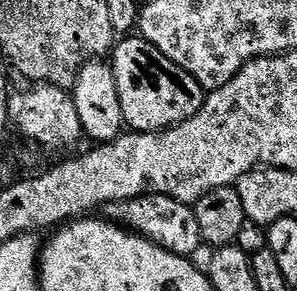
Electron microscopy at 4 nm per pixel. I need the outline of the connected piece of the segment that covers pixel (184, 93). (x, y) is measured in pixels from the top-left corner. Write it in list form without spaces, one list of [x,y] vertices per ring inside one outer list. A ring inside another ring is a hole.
[[[126,36],[114,46],[112,51],[112,65],[116,76],[116,88],[120,92],[120,108],[124,112],[124,123],[131,131],[139,134],[157,134],[160,130],[168,130],[172,126],[179,126],[182,122],[187,122],[196,112],[200,112],[204,101],[204,91],[202,85],[184,68],[172,64],[160,48],[148,44],[140,36]]]

